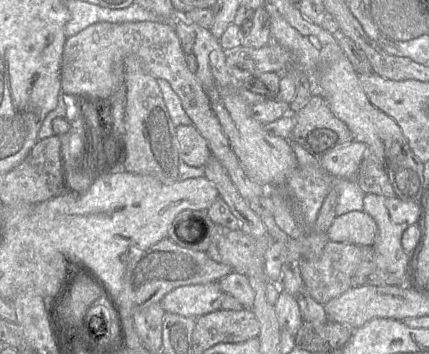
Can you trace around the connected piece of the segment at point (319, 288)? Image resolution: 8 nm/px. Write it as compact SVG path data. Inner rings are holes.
M328 240L318 257L303 260L300 268L301 277L310 296L324 305L351 288L352 275L364 260L363 248L365 246L372 248L374 254L376 254L373 246L331 242Z

